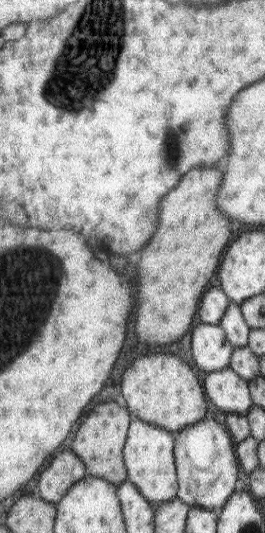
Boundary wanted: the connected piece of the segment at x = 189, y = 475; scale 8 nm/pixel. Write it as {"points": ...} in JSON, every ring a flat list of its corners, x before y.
{"points":[[205,419,176,433,177,463,181,481,179,498,193,507,221,510,231,501,240,487,242,461,237,447,234,447,235,436,233,433,228,433,228,430,230,429,226,422]]}

